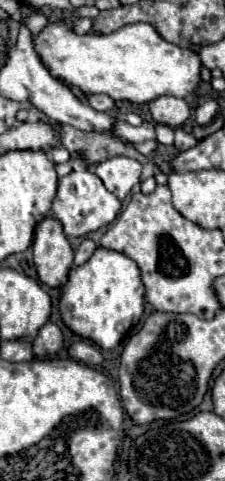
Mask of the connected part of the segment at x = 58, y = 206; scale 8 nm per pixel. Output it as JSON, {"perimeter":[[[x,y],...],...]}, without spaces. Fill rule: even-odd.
{"perimeter":[[[78,167],[60,179],[58,193],[52,203],[52,217],[62,221],[64,233],[68,237],[82,237],[86,233],[92,233],[104,225],[112,223],[116,219],[116,215],[120,213],[120,207],[122,207],[122,203],[118,201],[118,197],[112,197],[112,193],[108,193],[108,189],[104,189],[104,183],[100,181],[100,177],[96,177],[96,173]]]}

